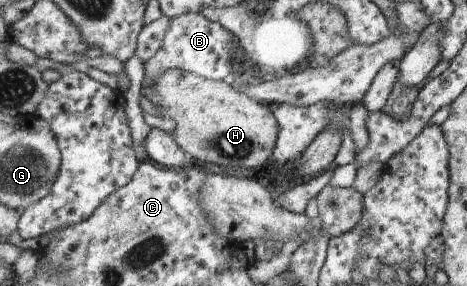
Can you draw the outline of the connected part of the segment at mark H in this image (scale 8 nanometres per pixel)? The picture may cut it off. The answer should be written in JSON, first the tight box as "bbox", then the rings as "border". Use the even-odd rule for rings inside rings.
{"bbox":[141,67,280,169],"border":[[[176,67],[168,69],[164,75],[160,75],[156,79],[148,77],[148,73],[145,73],[141,92],[154,106],[160,109],[162,118],[175,121],[176,128],[170,132],[170,135],[173,135],[182,151],[192,155],[196,161],[226,165],[226,167],[259,169],[271,160],[280,135],[278,119],[268,108],[268,103],[257,102],[248,94],[236,89],[231,81],[214,81],[214,79]]]}

